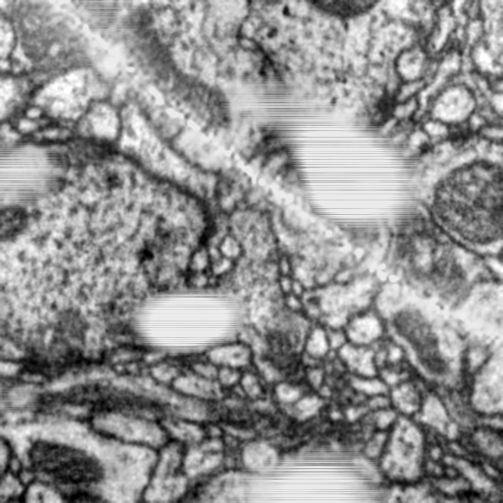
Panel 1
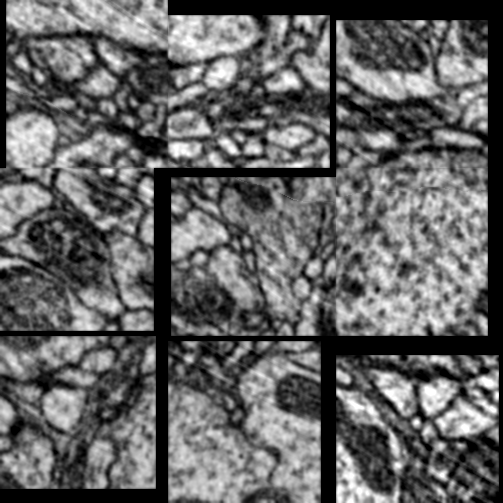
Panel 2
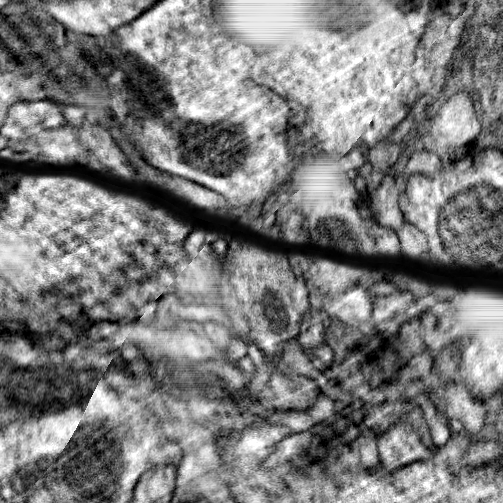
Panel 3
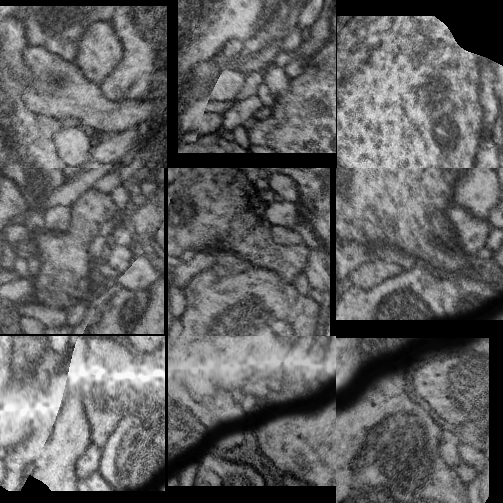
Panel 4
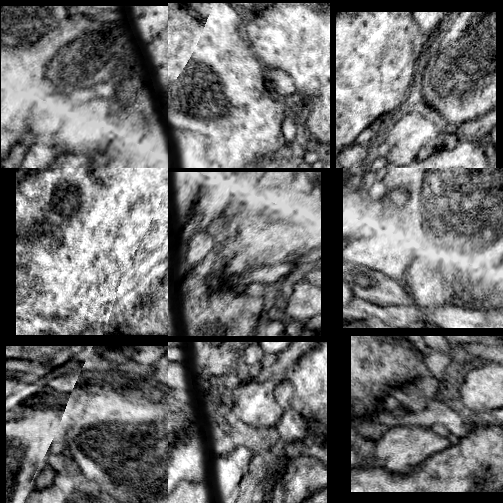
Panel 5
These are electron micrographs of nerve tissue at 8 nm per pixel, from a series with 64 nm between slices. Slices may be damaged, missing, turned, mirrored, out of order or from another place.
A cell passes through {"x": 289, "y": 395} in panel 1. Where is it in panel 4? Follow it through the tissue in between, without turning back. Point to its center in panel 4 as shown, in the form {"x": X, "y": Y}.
{"x": 122, "y": 236}

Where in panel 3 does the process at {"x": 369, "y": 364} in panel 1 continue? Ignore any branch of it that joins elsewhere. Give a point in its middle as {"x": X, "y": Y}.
{"x": 386, "y": 308}

